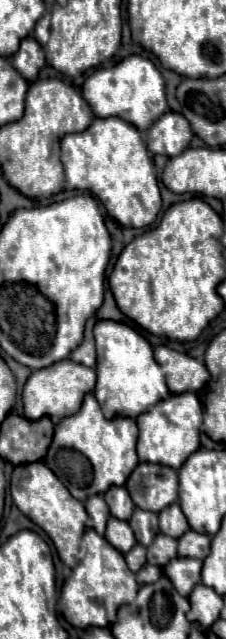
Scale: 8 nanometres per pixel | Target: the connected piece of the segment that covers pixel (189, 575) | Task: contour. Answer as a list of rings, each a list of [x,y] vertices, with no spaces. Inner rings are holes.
[[[177,556],[163,568],[163,572],[169,576],[177,592],[181,592],[181,596],[189,596],[193,586],[201,580],[201,564],[201,560]]]

